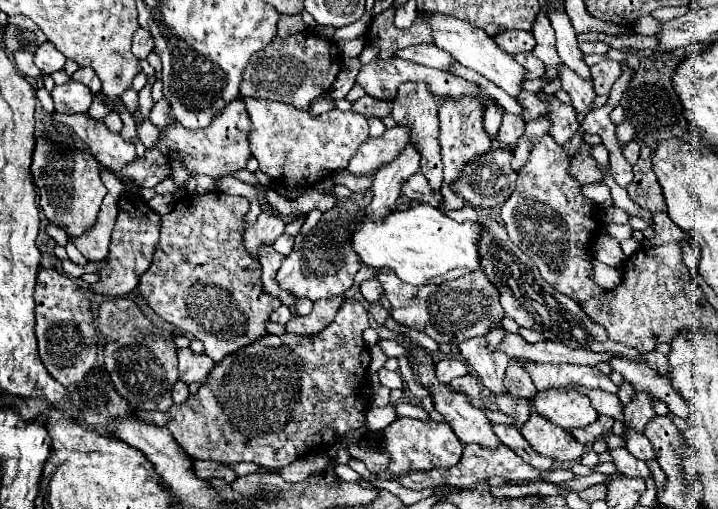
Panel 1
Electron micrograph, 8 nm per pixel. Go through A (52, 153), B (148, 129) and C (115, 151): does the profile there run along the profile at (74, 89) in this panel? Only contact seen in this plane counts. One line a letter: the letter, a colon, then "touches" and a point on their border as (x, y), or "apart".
A: apart
B: apart
C: touches (70, 113)

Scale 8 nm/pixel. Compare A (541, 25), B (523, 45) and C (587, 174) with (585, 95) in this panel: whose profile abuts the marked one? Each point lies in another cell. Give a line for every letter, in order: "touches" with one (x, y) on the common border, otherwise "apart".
A: touches (556, 68)
B: apart
C: apart

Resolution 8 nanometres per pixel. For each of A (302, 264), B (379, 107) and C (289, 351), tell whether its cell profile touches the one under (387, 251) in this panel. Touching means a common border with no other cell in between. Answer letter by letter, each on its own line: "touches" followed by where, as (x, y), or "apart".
A: touches (353, 249)
B: apart
C: apart

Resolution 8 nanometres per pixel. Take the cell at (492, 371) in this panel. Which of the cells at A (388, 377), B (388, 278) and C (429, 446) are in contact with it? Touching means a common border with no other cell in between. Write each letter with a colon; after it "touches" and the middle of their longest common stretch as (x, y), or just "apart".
A: apart
B: touches (481, 335)
C: apart

